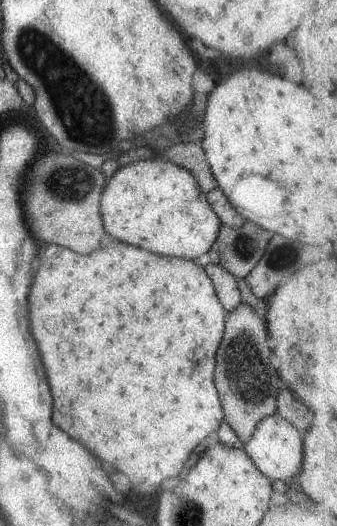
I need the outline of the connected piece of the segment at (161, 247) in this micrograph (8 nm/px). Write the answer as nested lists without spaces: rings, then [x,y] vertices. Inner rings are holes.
[[[158,155],[119,166],[103,186],[99,213],[105,233],[117,241],[181,259],[195,259],[207,252],[221,224],[195,177]]]

